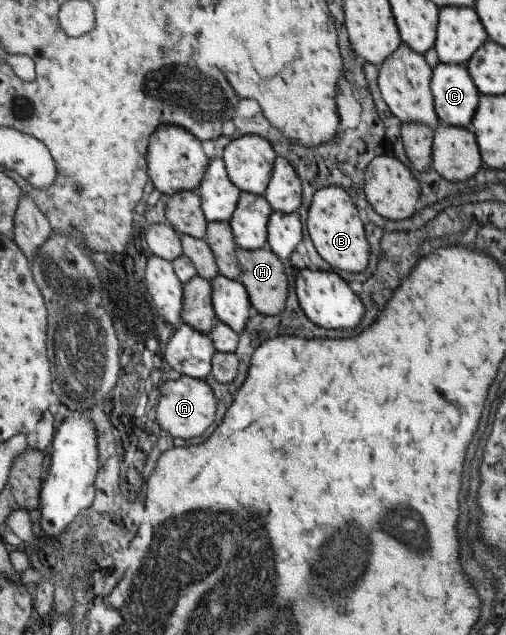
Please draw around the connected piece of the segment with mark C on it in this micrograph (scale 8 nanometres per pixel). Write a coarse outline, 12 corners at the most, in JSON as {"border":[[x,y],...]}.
{"border":[[439,62],[430,87],[442,124],[469,126],[481,93],[465,65]]}

